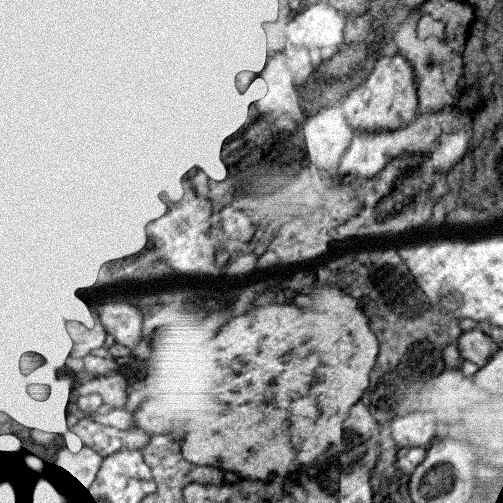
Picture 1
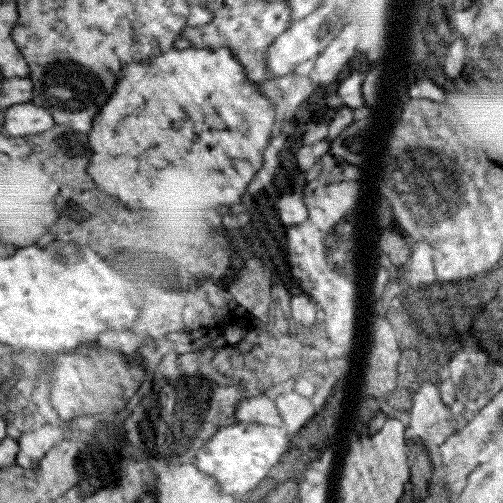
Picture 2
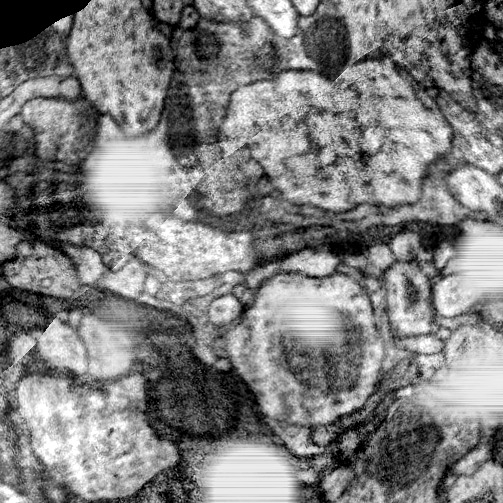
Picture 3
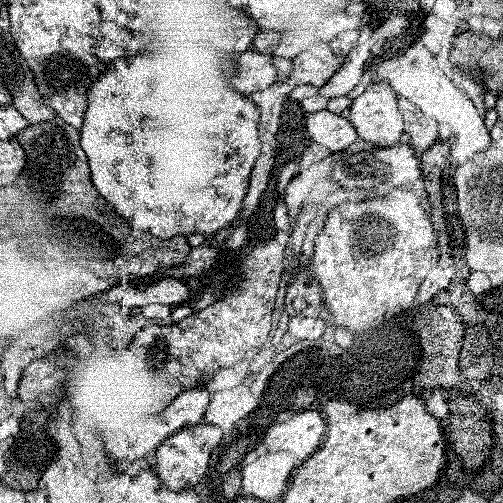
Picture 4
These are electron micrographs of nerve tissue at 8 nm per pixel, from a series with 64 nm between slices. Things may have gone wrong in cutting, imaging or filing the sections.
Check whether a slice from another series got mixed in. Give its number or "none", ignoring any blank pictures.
none

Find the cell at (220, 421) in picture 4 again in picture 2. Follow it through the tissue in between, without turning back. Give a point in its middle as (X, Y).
(297, 410)

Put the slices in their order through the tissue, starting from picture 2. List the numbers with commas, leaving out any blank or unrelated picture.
2, 3, 1, 4

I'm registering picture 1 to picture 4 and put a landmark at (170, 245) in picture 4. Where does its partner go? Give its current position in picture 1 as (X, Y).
(328, 274)

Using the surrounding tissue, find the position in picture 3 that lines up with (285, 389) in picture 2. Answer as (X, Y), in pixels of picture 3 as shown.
(145, 270)

